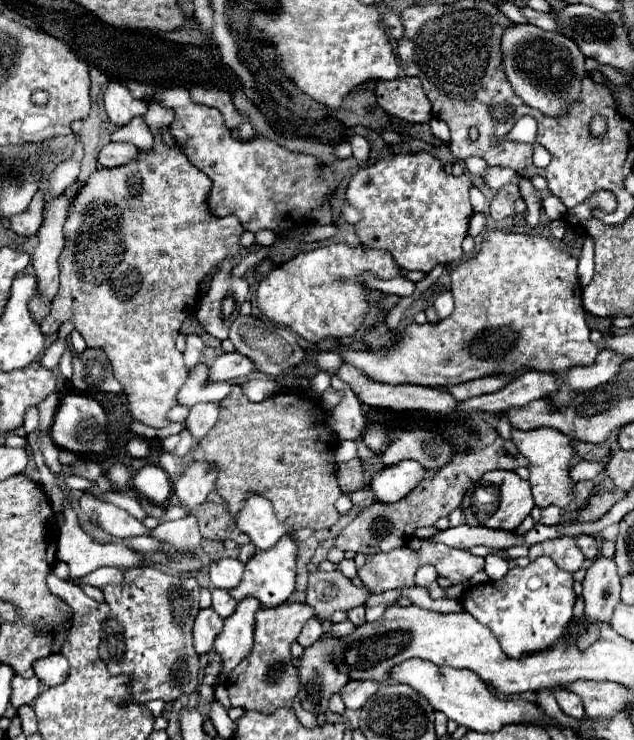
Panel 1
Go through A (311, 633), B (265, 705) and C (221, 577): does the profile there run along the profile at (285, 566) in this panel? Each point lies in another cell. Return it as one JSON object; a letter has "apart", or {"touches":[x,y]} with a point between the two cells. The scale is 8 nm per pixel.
{"A":"apart","B":{"touches":[274,606]},"C":{"touches":[240,580]}}

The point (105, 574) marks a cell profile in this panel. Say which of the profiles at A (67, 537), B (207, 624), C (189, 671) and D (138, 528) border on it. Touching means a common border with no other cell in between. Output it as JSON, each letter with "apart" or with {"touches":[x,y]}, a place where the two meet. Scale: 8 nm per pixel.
{"A":{"touches":[99,568]},"B":"apart","C":{"touches":[116,583]},"D":"apart"}

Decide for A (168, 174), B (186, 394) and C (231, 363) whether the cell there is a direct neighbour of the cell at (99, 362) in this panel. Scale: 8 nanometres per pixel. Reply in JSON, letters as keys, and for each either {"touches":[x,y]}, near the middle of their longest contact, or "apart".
{"A":{"touches":[110,364]},"B":"apart","C":"apart"}

